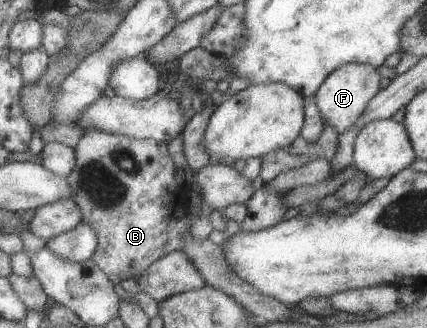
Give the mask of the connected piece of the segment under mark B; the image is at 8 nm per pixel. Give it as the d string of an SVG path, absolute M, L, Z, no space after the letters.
M89 131L81 137L75 149L77 166L68 176L74 187L73 198L82 208L82 222L97 230L99 246L92 259L109 275L111 282L115 284L129 278L137 280L160 258L184 250L191 228L191 202L177 182L177 166L171 159L169 143Z

